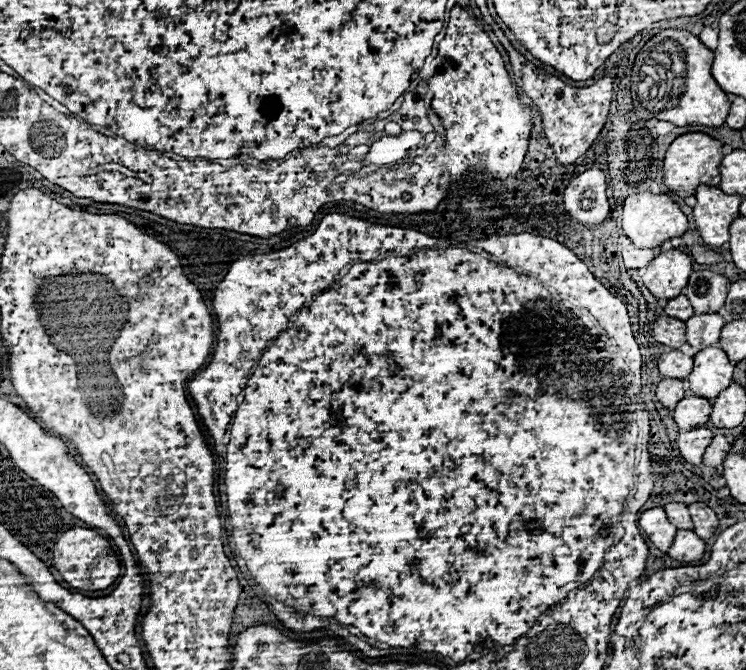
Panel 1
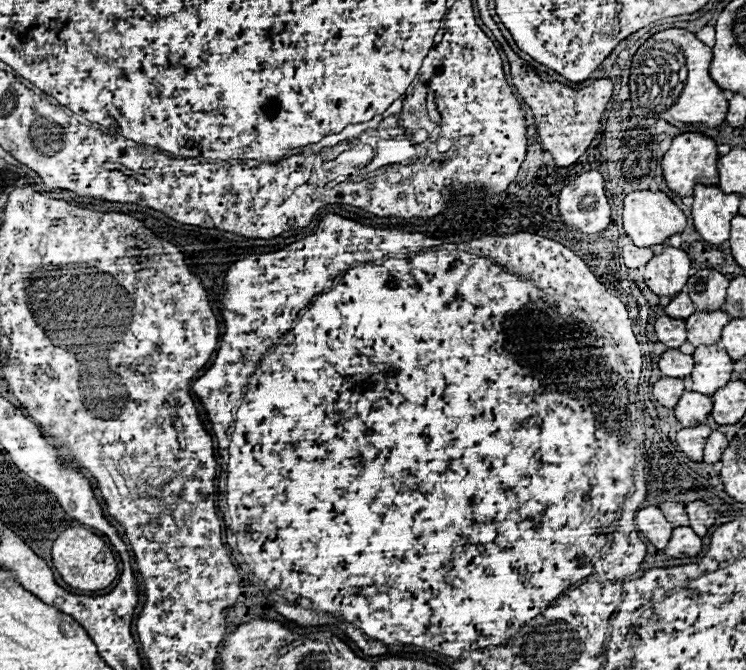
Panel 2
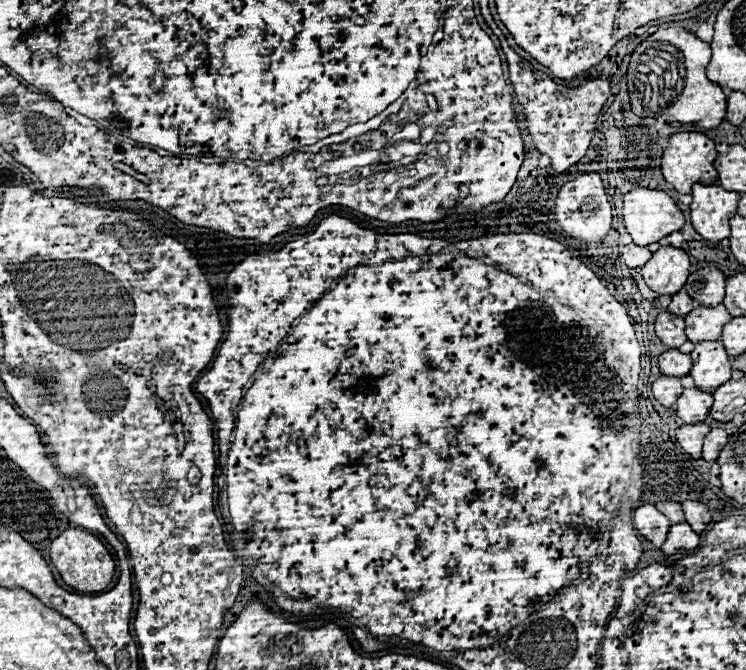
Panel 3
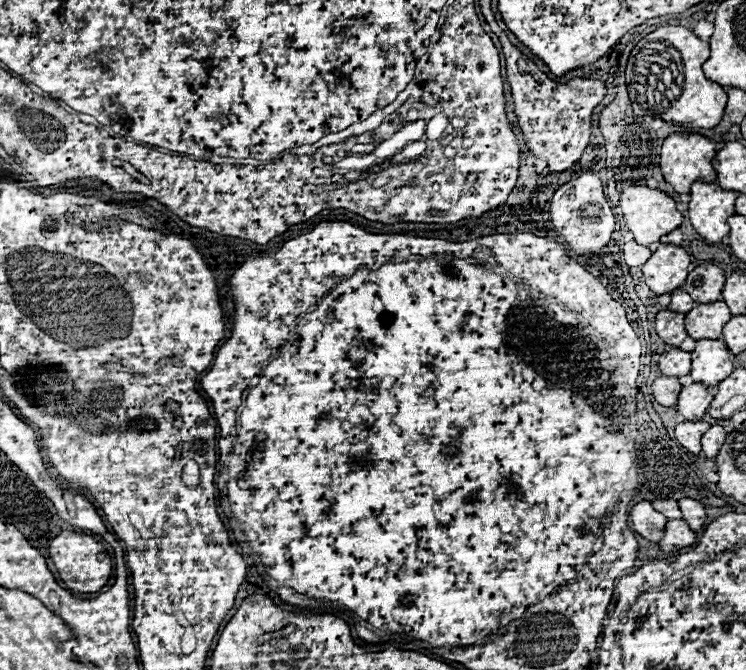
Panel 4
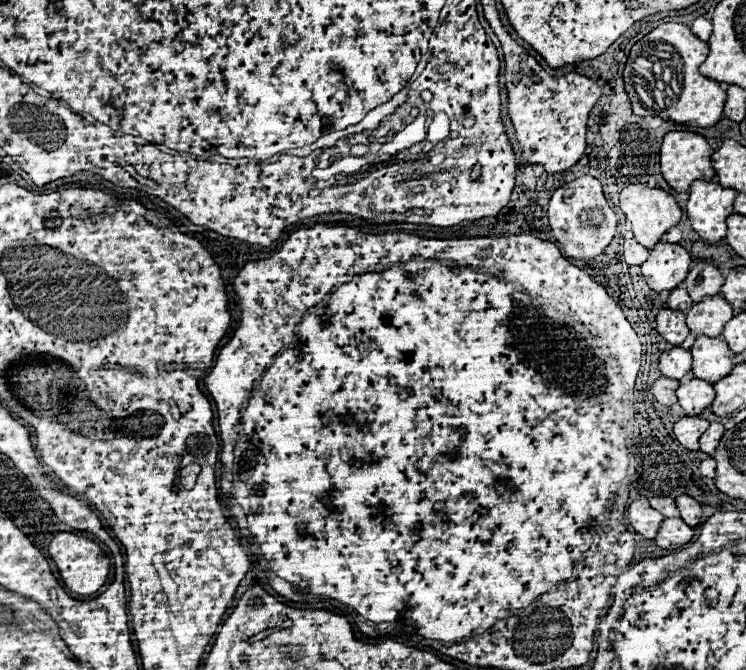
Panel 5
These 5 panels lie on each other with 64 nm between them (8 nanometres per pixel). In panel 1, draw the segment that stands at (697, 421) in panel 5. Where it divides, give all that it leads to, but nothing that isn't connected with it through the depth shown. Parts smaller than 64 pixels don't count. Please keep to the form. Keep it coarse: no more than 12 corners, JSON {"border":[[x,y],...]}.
{"border":[[704,426],[680,432],[676,444],[686,462],[700,466],[714,436]]}

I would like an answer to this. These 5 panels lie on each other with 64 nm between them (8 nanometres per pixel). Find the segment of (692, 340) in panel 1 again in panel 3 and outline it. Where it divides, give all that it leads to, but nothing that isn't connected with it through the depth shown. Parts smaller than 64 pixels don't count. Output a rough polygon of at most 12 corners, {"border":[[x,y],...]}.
{"border":[[724,304],[686,314],[688,340],[718,340],[730,314]]}

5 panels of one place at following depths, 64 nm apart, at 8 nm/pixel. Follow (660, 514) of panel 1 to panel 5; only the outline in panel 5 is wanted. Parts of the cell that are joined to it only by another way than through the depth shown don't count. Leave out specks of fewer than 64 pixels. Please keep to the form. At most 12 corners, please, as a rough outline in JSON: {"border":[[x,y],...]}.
{"border":[[646,498],[628,506],[630,526],[652,540],[664,514]]}

